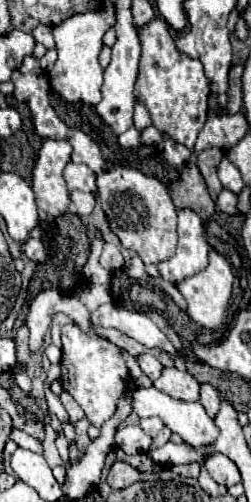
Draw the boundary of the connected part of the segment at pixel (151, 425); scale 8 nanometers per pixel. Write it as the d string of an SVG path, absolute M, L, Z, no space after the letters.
M150 417L150 419L140 419L140 427L142 427L148 435L156 437L156 435L162 431L164 423L160 423L160 419L156 419L156 417Z

